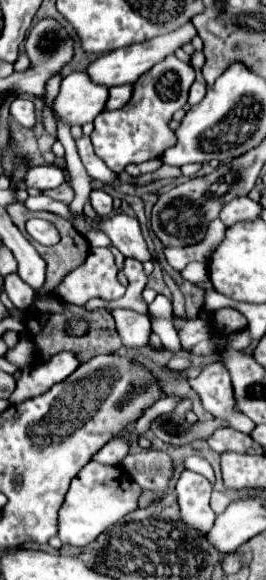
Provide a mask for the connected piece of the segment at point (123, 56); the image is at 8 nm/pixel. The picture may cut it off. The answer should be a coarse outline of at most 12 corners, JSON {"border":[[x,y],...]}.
{"border":[[186,22],[102,54],[86,68],[106,88],[132,84],[196,34]]}

